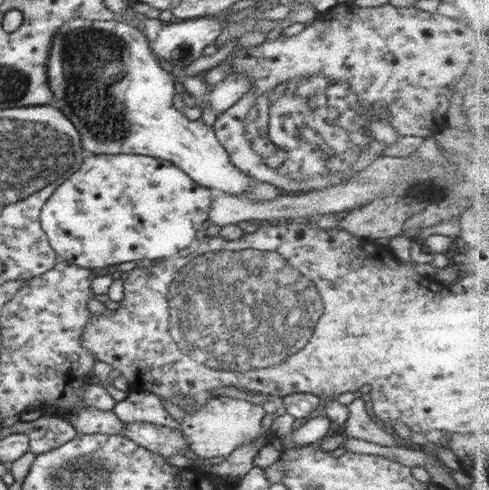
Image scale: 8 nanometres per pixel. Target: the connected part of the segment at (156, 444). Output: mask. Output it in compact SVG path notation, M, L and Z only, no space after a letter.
M146 422L122 423L122 426L124 429L120 435L166 458L175 454L184 455L189 447L180 429Z

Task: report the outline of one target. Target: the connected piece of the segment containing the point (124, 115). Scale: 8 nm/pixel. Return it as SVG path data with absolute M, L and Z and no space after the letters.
M83 18L68 19L61 26L60 30L53 34L51 47L49 50L49 59L47 62L47 81L53 93L54 104L58 104L58 108L60 108L60 110L66 114L66 118L71 120L72 124L78 128L77 131L80 133L81 143L84 150L89 150L94 155L135 154L151 156L155 159L167 160L172 164L175 164L178 168L181 168L192 180L194 180L195 183L213 190L214 193L224 194L224 192L229 192L228 194L230 195L246 198L245 194L247 193L247 190L254 183L258 183L257 180L253 180L253 178L250 178L245 172L238 170L238 168L232 164L229 154L218 142L212 126L206 125L201 118L195 121L188 119L188 117L186 117L182 111L178 111L172 105L172 98L174 98L174 94L176 93L174 81L175 78L171 73L168 73L166 70L162 69L158 58L153 52L154 44L149 42L140 29L130 25L129 23L116 20L101 21L86 20Z

